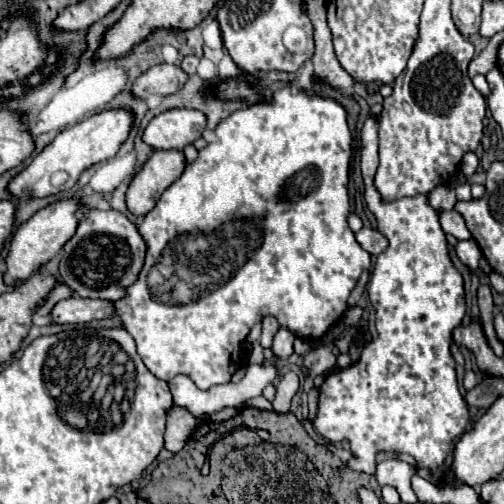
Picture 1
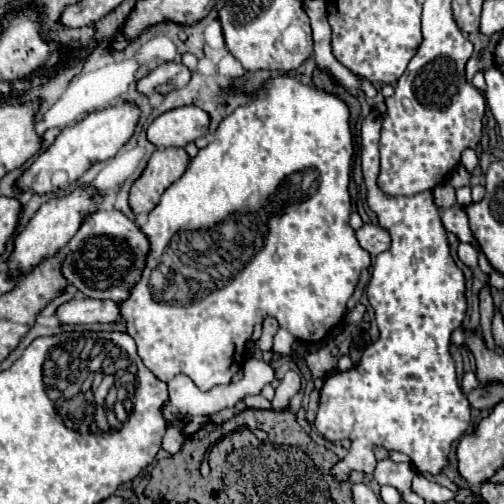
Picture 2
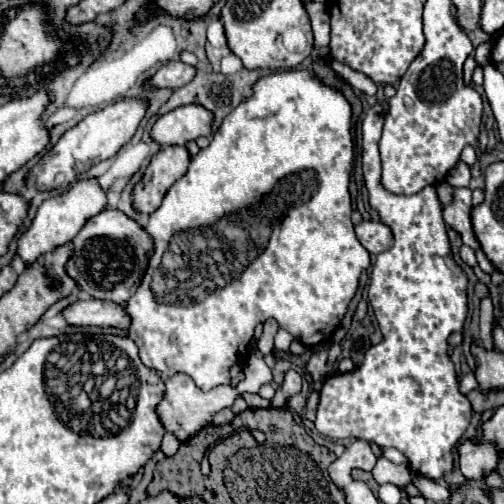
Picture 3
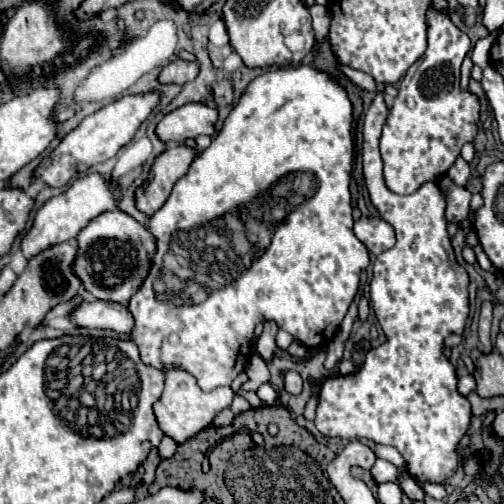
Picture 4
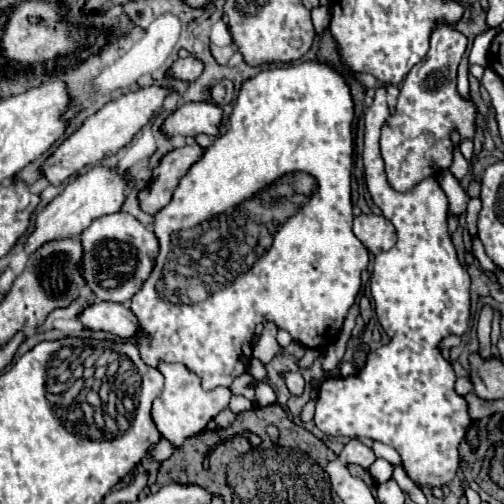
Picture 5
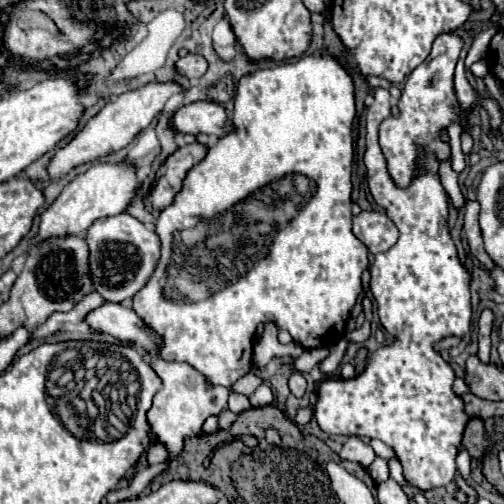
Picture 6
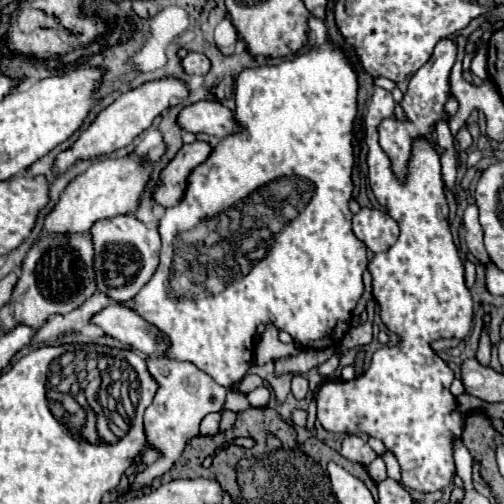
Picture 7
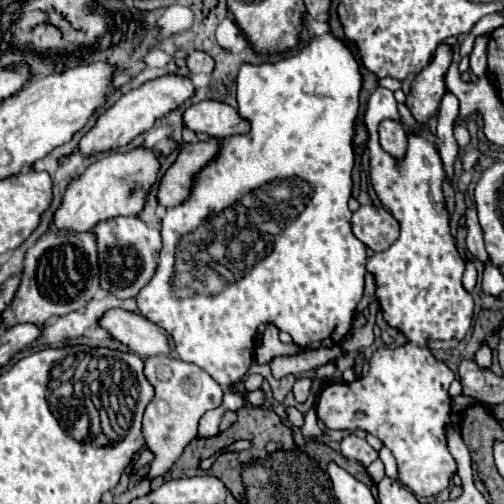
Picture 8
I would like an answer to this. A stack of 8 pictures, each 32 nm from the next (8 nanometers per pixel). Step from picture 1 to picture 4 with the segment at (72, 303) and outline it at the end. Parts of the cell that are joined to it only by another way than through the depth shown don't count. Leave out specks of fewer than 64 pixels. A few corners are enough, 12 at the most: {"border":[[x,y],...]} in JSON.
{"border":[[104,300],[82,302],[72,312],[78,326],[130,336],[134,316]]}

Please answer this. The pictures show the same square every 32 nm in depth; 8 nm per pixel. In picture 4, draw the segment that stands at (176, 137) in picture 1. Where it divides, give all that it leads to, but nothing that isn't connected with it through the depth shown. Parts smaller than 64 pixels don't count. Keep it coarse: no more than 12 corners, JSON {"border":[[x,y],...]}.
{"border":[[184,104],[162,118],[166,140],[214,136],[218,110]]}

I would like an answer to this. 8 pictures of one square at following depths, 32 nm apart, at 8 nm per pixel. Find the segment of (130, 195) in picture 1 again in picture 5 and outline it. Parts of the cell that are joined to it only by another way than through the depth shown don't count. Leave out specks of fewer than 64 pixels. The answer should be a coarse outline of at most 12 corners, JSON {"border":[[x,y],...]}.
{"border":[[202,146],[174,148],[140,192],[140,206],[156,214],[172,200],[180,178],[204,154]]}

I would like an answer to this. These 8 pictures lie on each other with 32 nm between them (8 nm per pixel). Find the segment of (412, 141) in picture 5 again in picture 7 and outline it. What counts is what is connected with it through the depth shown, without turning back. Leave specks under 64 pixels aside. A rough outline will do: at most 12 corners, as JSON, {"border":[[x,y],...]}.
{"border":[[456,42],[436,44],[402,100],[380,122],[380,146],[404,178],[410,144],[446,116]]}

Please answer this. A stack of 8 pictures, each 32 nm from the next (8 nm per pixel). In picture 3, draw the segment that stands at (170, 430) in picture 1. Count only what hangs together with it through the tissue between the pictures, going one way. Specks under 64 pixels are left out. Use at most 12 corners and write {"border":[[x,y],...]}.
{"border":[[166,434],[162,438],[160,450],[166,456],[178,452],[180,442],[176,436]]}

